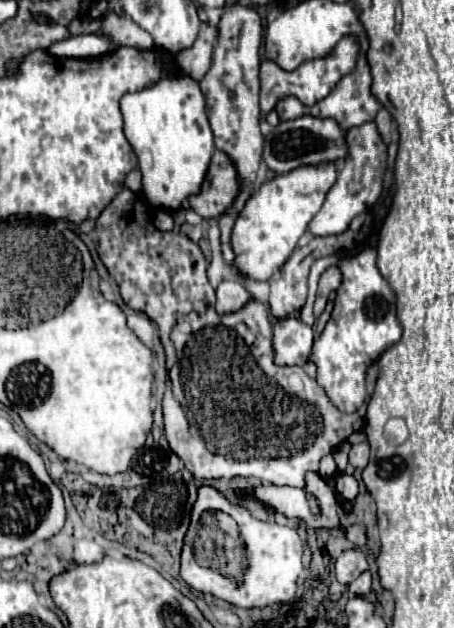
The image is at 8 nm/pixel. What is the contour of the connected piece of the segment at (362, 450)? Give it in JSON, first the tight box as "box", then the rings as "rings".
{"box":[350,442,370,468],"rings":[[[368,442],[354,444],[352,450],[350,450],[350,464],[352,464],[354,468],[364,468],[364,466],[368,464],[368,456],[370,456]]]}

